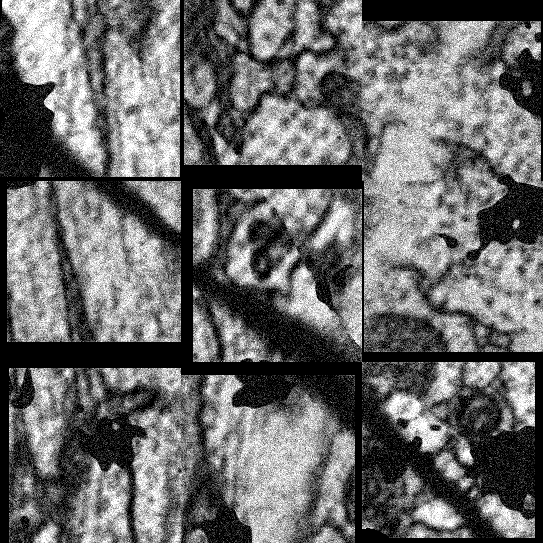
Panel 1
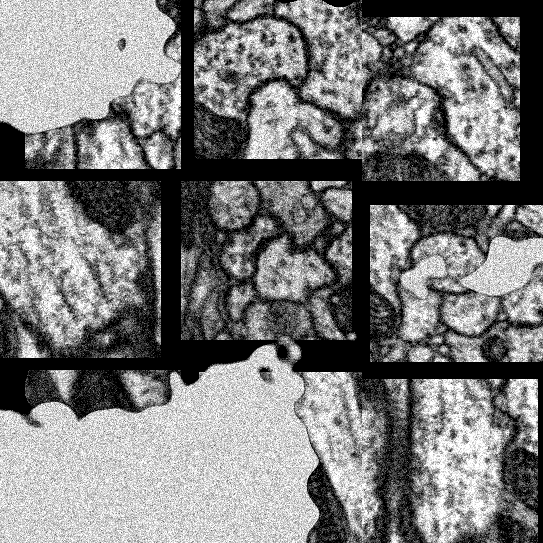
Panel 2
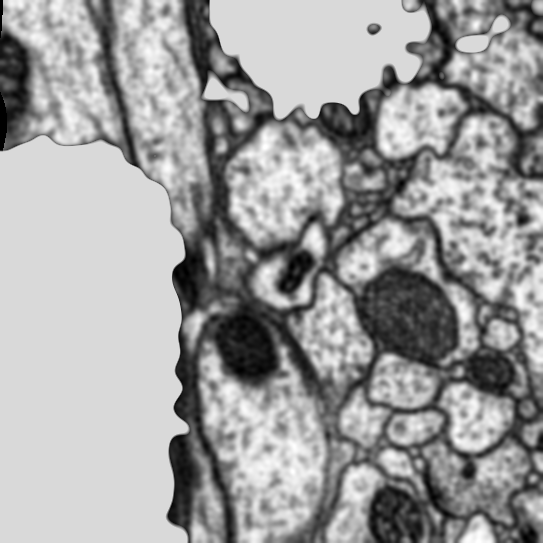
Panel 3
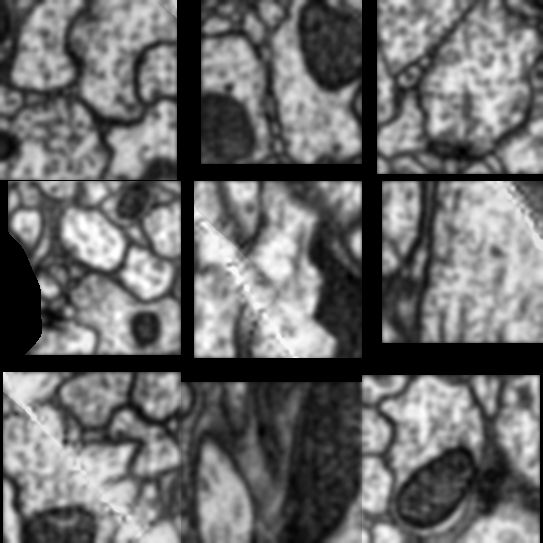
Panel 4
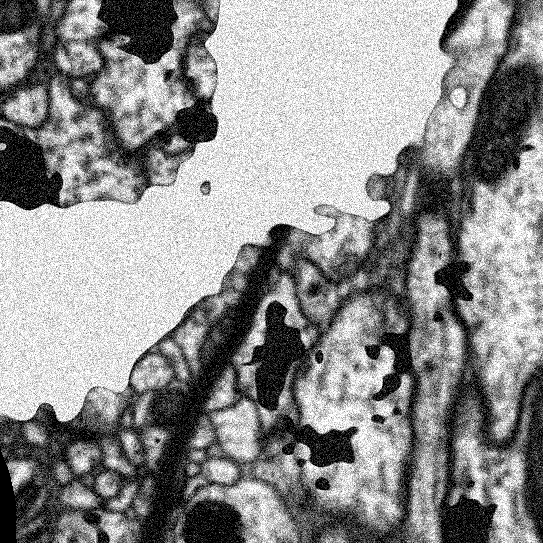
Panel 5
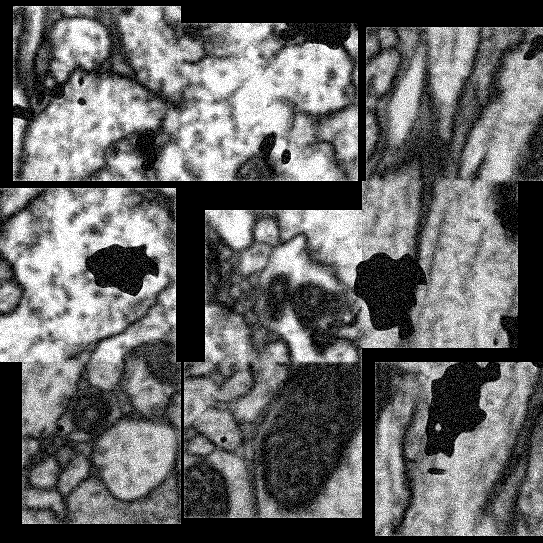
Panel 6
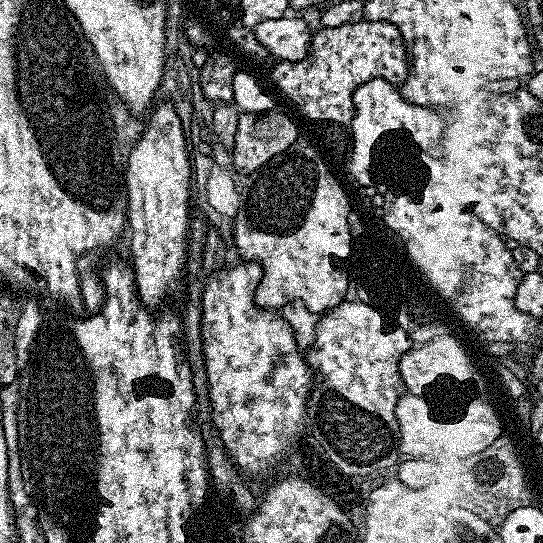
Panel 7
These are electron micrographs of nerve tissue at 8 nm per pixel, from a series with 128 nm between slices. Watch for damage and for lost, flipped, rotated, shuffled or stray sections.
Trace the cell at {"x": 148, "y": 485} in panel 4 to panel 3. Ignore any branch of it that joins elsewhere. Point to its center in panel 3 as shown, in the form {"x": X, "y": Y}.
{"x": 223, "y": 62}

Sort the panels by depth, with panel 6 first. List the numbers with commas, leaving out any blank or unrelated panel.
6, 1, 3, 5, 2, 7, 4

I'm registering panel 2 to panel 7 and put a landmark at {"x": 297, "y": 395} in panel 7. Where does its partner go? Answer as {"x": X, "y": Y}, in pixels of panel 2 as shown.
{"x": 486, "y": 445}

